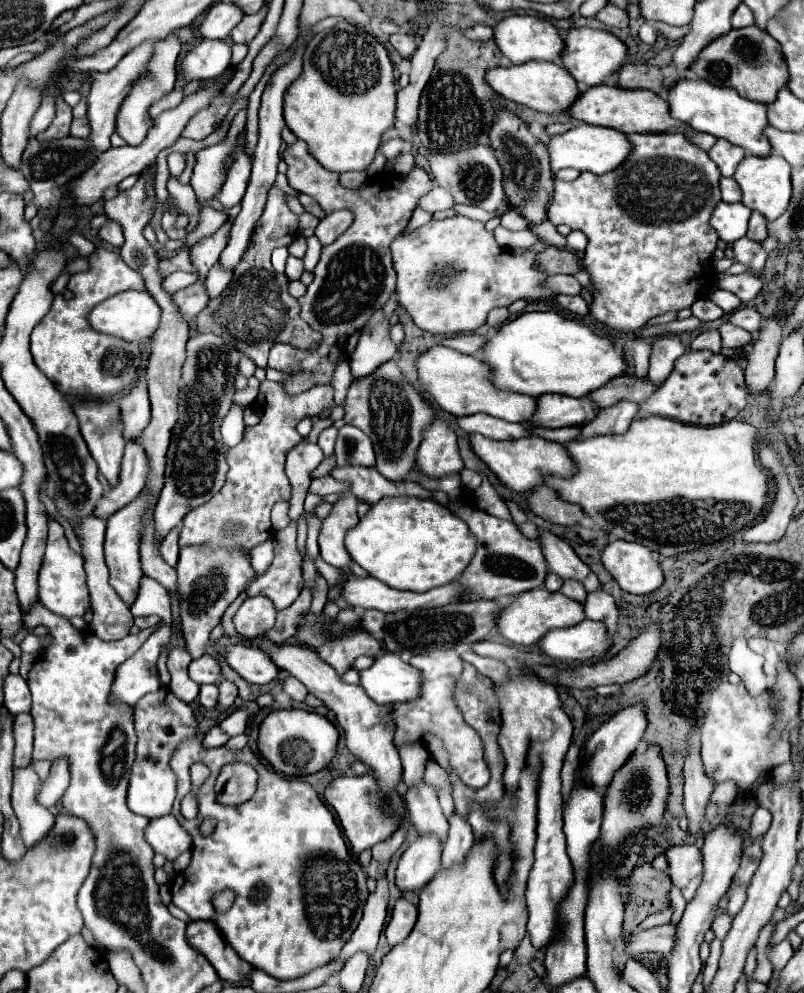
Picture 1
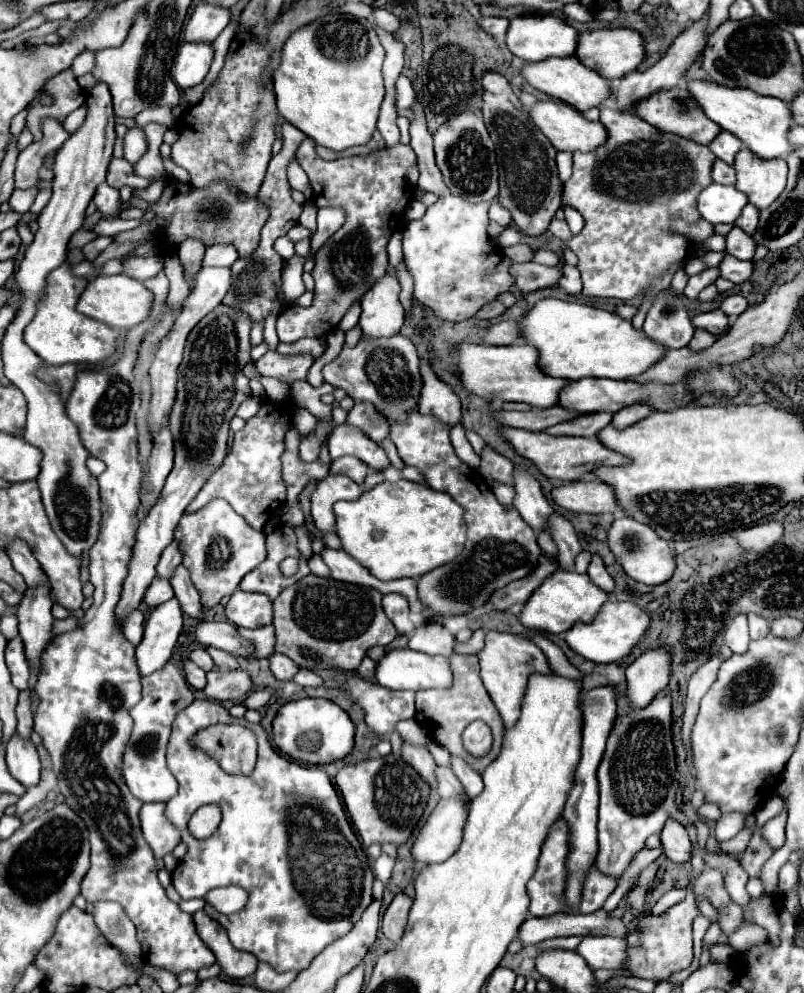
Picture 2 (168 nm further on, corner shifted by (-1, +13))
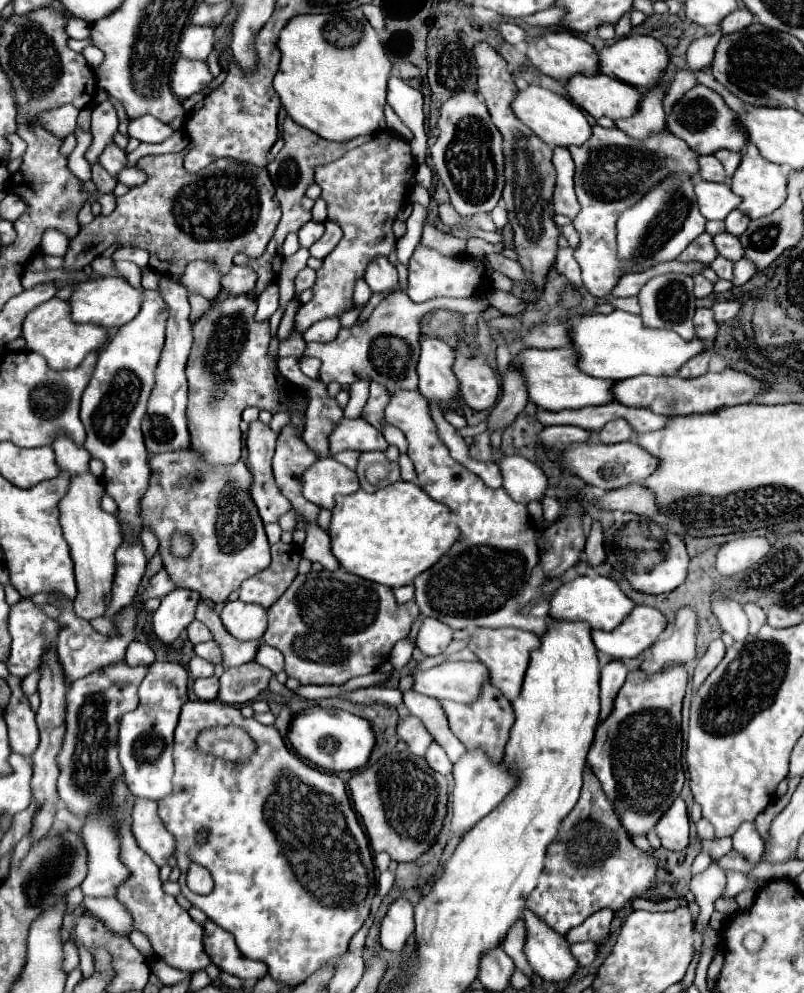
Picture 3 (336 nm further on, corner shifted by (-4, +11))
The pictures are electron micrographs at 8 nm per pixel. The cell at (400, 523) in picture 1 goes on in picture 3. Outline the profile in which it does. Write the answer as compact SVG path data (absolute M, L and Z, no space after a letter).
M397 481L373 493L359 489L353 495L337 497L333 507L333 519L329 525L329 535L333 539L333 555L345 571L387 587L403 587L413 583L417 575L435 565L451 549L451 545L459 539L459 527L447 505L433 501L415 483Z

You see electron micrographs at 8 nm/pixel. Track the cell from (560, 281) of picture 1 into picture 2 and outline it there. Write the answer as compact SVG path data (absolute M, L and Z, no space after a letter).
M514 263L512 265L512 277L516 287L522 293L538 291L536 285L556 285L560 279L560 265L558 267L546 267L538 263Z

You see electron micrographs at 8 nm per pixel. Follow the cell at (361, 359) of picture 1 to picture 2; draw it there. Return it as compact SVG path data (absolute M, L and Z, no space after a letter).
M392 275L380 277L370 291L360 299L362 317L358 325L364 337L388 337L396 335L404 323L404 307L398 299L400 283Z

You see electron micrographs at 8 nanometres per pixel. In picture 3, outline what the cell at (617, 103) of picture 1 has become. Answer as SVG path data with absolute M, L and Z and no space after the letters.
M695 85L673 105L667 117L667 129L701 155L711 155L719 149L741 151L747 143L745 133L737 125L737 115L725 105L721 95L717 95L705 85Z

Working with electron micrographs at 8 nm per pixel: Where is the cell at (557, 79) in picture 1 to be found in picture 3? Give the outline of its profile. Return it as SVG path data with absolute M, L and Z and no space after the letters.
M603 73L597 75L573 75L563 83L569 97L587 111L591 117L631 117L639 105L639 91L615 77Z

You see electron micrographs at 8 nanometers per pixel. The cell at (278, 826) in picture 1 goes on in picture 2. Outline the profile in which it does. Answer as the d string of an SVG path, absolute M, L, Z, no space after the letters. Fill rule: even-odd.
M194 699L174 719L166 759L168 769L178 781L178 793L166 803L164 813L168 821L174 823L176 829L180 829L182 841L188 845L188 853L174 869L172 885L182 899L204 899L210 889L228 885L238 885L246 889L248 903L238 913L224 915L212 905L206 905L204 911L228 931L228 937L236 949L256 955L258 961L272 965L276 971L300 973L324 947L344 937L360 919L362 911L372 903L374 875L368 867L368 857L346 819L338 791L326 771L322 771L320 767L306 767L282 757L270 745L266 731L260 725L252 725L250 729L258 737L258 763L252 775L228 775L212 757L194 749L194 745L190 743L198 729L216 723L244 725L248 721L234 719L220 703L210 699ZM210 803L220 807L222 821L212 837L198 841L190 835L188 821L198 807Z

